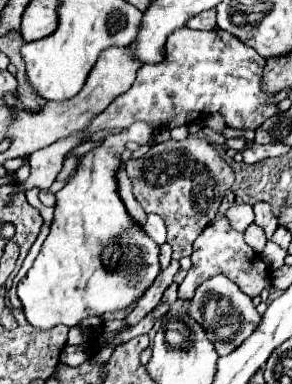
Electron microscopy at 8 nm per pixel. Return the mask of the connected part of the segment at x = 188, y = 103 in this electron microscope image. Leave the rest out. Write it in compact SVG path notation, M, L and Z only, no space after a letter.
M178 28L166 40L166 54L160 64L144 64L138 70L138 76L132 88L118 96L104 112L100 112L86 132L76 132L74 136L62 138L38 152L30 154L30 176L24 182L18 182L16 192L26 192L32 188L50 188L62 170L64 156L86 142L94 132L104 128L124 128L134 122L150 122L154 128L176 128L188 126L202 120L214 112L220 112L226 118L230 128L250 128L256 130L258 124L276 114L276 104L264 104L270 94L262 92L260 78L266 60L258 56L254 48L248 48L238 38L230 36L224 30L190 30Z

